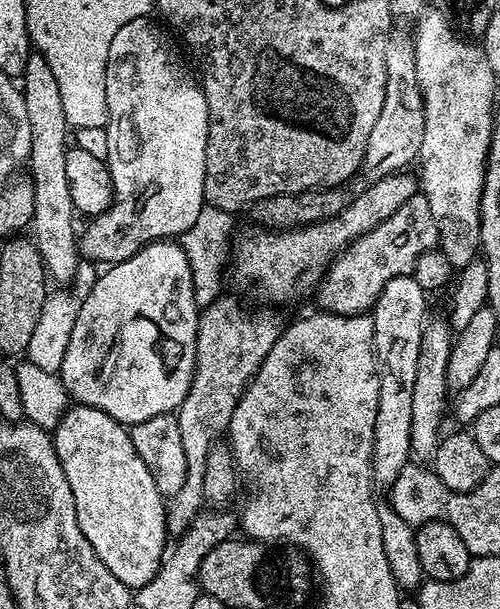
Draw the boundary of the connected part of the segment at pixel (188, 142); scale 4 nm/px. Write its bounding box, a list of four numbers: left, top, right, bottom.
[78,16,209,266]

